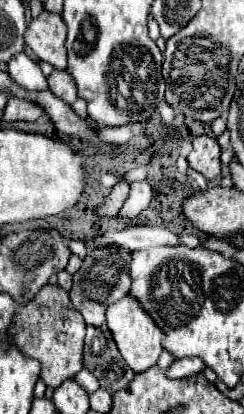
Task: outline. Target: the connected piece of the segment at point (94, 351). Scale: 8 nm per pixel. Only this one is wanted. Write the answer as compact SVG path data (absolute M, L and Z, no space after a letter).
M106 324L88 326L84 342L84 368L88 368L100 380L100 386L108 388L112 394L134 378L134 372L126 366L126 362L122 362L116 348L118 346L114 346L114 338Z

